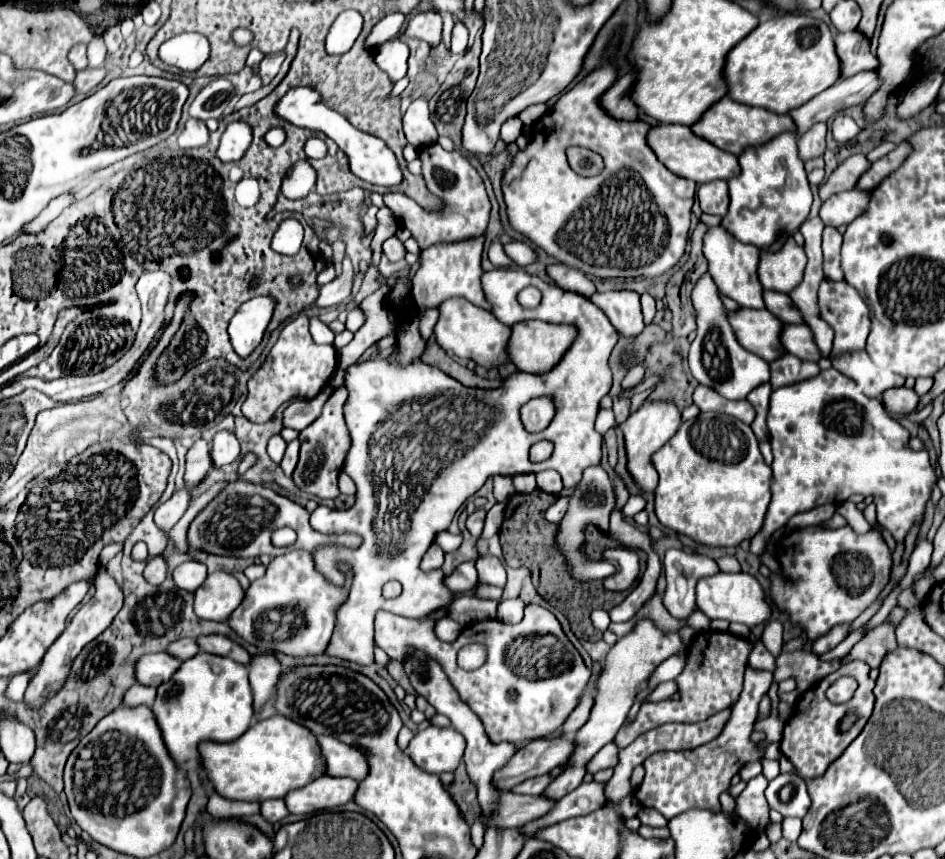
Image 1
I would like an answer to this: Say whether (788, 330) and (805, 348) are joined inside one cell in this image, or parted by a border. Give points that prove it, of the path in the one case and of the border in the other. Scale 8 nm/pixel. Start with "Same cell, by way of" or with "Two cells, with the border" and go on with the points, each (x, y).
Same cell, by way of (792, 343)

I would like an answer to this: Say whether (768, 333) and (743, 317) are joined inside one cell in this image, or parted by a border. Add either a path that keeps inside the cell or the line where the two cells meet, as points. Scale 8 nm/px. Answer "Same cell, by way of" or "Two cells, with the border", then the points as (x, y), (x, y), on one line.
Same cell, by way of (763, 341)

